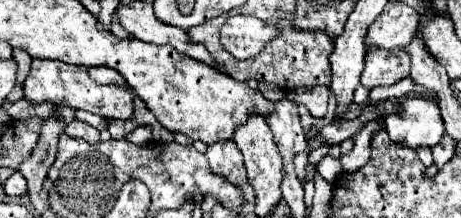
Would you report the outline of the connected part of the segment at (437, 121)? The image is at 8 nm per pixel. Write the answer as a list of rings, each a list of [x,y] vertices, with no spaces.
[[[411,97],[403,99],[401,105],[401,111],[385,115],[385,129],[391,141],[401,141],[413,151],[437,145],[445,133],[437,101]]]

